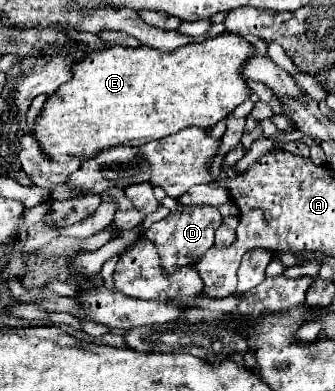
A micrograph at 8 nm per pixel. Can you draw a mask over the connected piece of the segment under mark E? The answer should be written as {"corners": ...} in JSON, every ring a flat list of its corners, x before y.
{"corners":[[234,33,208,37,200,43,190,43,174,51,162,53,152,47,128,49,114,45,98,49,86,55,86,59,82,59,82,63,74,67,74,77,62,87,58,87,52,97,46,99,42,113,38,115,32,127,32,135,42,147,44,157,64,163,72,157,88,159,112,147,140,147,148,141,174,135,192,125,212,129,220,119,230,115,252,93,238,73,238,69,252,53,254,47]]}

